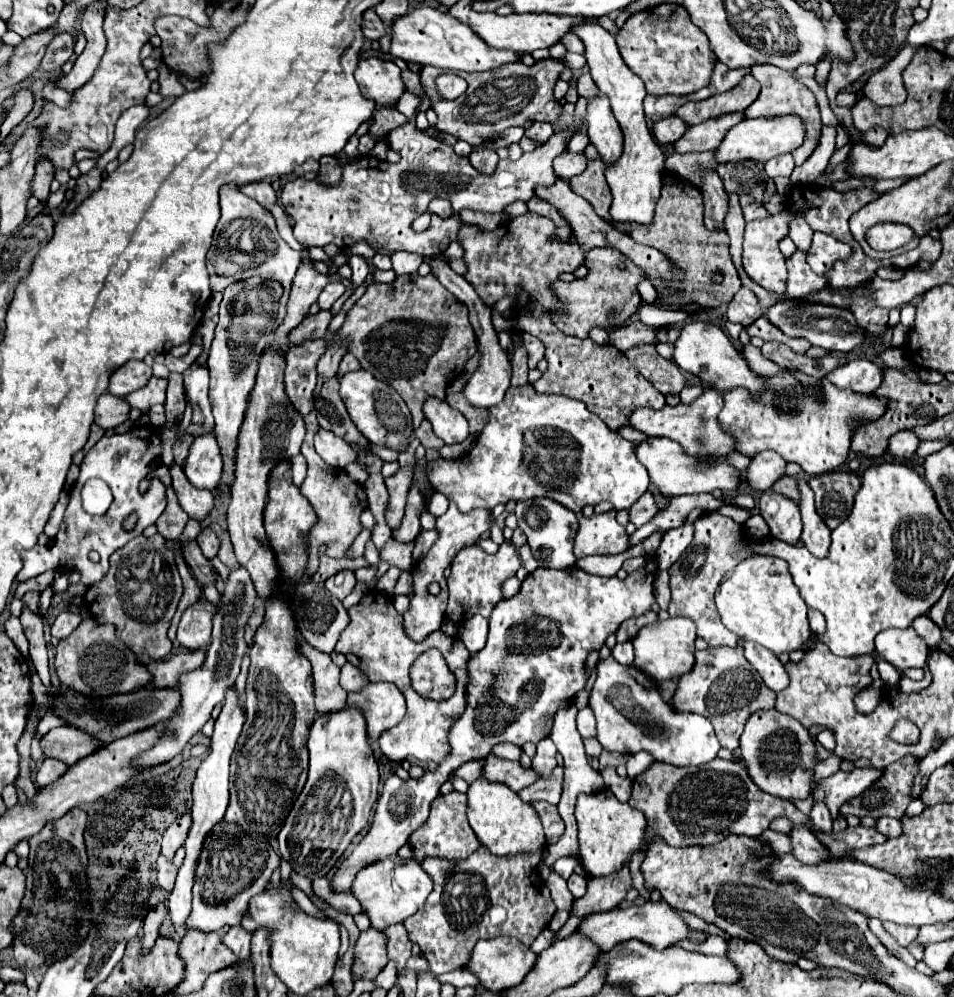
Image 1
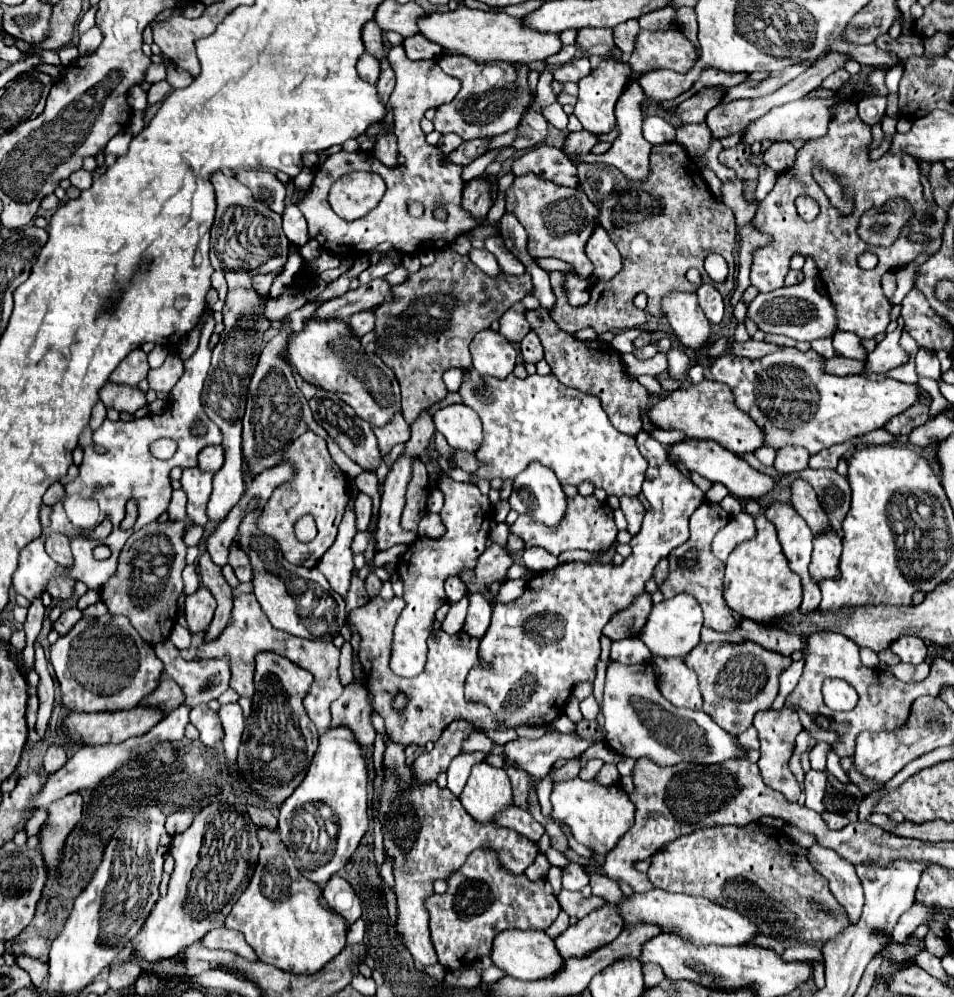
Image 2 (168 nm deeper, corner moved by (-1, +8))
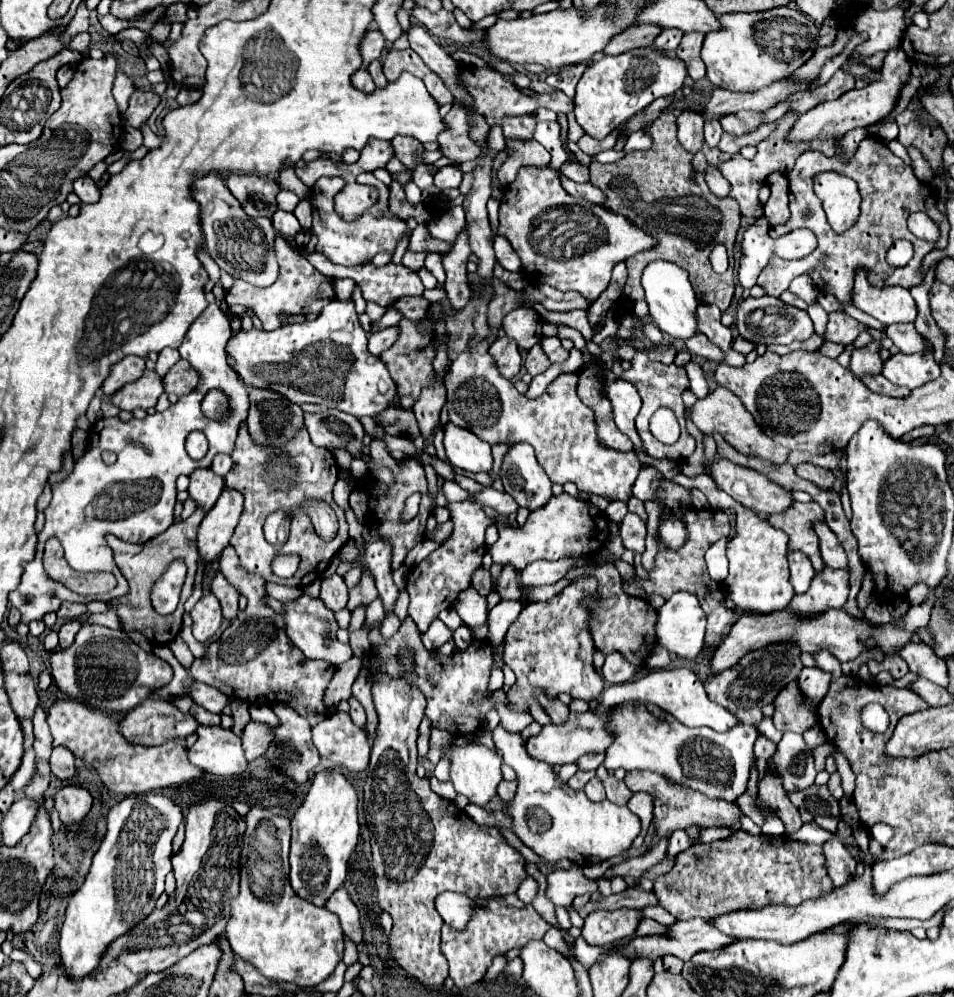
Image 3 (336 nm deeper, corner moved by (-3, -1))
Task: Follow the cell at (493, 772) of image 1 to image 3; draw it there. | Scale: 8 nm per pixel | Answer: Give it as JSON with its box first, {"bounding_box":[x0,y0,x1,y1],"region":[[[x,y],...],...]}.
{"bounding_box":[526,710,614,766],"region":[[[592,710],[582,712],[582,714],[570,712],[570,716],[564,724],[560,724],[560,726],[546,724],[546,726],[542,726],[542,734],[528,738],[528,742],[526,742],[528,752],[534,758],[548,762],[550,766],[562,766],[568,762],[576,762],[580,756],[584,756],[588,752],[604,752],[614,740],[614,734],[606,728],[606,720],[608,718],[596,716]]]}

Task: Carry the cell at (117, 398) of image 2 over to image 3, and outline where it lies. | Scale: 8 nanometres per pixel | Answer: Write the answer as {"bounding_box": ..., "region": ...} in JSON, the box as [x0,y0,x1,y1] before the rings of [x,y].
{"bounding_box":[110,370,164,412],"region":[[[144,370],[144,378],[138,378],[132,384],[126,384],[122,390],[110,396],[114,406],[120,410],[132,412],[134,408],[152,408],[156,406],[156,400],[164,394],[164,384],[162,376],[158,376],[154,370]]]}

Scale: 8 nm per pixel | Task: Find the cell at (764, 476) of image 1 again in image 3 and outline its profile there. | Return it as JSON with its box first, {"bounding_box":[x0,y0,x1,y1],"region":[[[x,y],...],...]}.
{"bounding_box":[796,464,836,490],"region":[[[800,464],[800,466],[796,466],[796,474],[800,474],[800,478],[812,482],[820,490],[832,490],[834,488],[836,476],[834,476],[832,470],[818,468],[818,466],[812,466],[812,464]]]}

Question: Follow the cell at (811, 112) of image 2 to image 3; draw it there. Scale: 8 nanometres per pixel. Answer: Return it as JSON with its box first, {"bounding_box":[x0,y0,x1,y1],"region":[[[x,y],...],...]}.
{"bounding_box":[790,48,912,140],"region":[[[892,48],[882,64],[882,70],[880,70],[880,80],[872,82],[870,86],[862,88],[862,90],[850,90],[846,94],[842,94],[840,98],[836,100],[830,100],[830,102],[822,102],[820,106],[800,114],[796,126],[790,130],[790,138],[796,138],[796,140],[812,140],[812,138],[842,138],[848,130],[854,130],[858,126],[862,128],[868,128],[872,124],[878,124],[880,120],[888,118],[890,112],[894,110],[898,98],[900,98],[900,92],[904,88],[904,84],[908,82],[910,78],[910,66],[912,62],[906,58],[906,54],[900,50],[900,48]]]}

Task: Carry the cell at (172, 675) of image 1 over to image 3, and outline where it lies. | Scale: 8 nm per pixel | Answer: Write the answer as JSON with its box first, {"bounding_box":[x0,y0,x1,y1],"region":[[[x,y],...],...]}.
{"bounding_box":[212,574,238,620],"region":[[[216,574],[214,580],[212,580],[212,594],[220,600],[222,604],[222,612],[224,612],[224,618],[226,620],[234,620],[236,614],[238,614],[238,590],[222,576],[222,574]]]}

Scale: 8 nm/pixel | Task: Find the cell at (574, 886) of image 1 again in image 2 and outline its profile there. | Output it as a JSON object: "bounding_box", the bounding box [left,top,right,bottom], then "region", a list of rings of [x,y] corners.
{"bounding_box":[562,863,588,891],"region":[[[578,863],[566,865],[564,873],[562,873],[562,887],[570,889],[570,891],[580,891],[584,885],[588,885],[588,875],[586,875],[584,867]]]}

